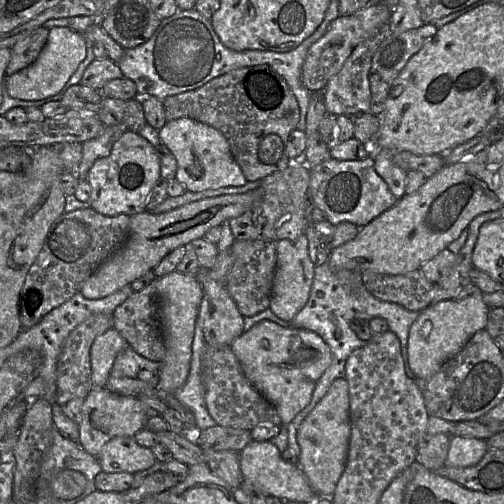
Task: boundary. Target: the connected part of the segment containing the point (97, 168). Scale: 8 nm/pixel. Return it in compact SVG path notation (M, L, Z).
M126 131L113 144L110 155L96 160L88 171L87 181L91 187L89 206L105 216L117 216L120 214L133 216L143 213L146 211L148 196L160 177L160 158L156 148L139 133Z

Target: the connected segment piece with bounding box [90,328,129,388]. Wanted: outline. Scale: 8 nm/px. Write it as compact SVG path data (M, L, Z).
M114 328L95 338L90 350L93 387L105 387L116 356L127 346Z

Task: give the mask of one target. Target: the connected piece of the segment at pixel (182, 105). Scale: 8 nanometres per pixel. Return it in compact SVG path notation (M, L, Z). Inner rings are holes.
M267 64L234 69L211 79L195 90L168 96L163 99L163 107L166 122L186 117L219 130L227 139L232 156L247 181L263 179L286 169L289 165L287 140L289 134L297 128L300 109L285 79Z

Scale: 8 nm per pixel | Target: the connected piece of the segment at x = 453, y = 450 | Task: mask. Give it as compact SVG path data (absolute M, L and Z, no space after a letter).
M451 436L445 465L448 467L471 467L478 464L489 450L486 440Z

